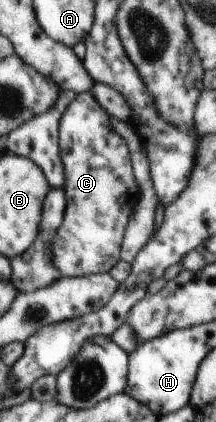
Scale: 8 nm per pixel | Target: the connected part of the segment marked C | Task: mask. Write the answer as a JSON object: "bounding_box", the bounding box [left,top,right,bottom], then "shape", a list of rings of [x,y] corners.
{"bounding_box":[52,92,140,277],"shape":[[[90,92],[77,93],[68,110],[60,120],[60,158],[64,166],[64,192],[66,208],[64,218],[56,238],[52,243],[52,257],[56,270],[62,277],[79,277],[100,274],[109,270],[121,259],[124,233],[136,204],[140,198],[140,188],[134,178],[130,150],[124,137],[120,136],[110,122],[112,116],[96,102]]]}

